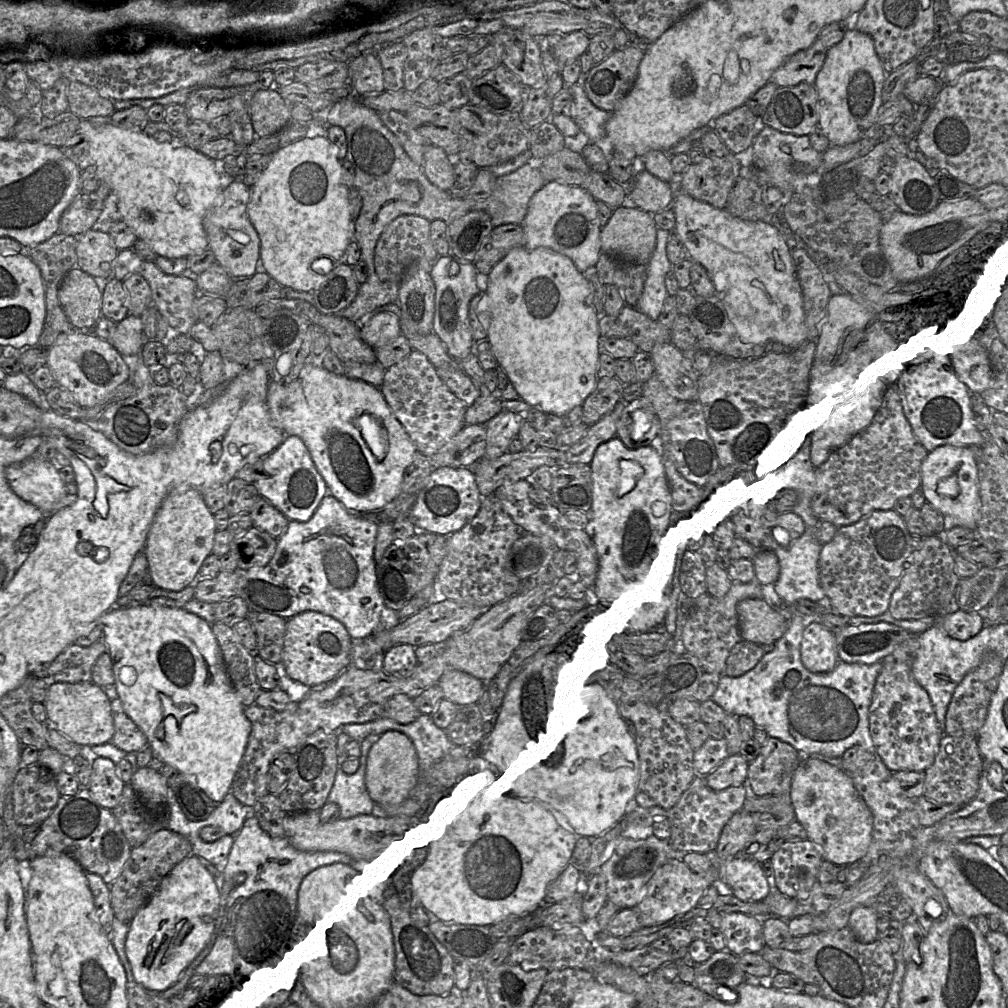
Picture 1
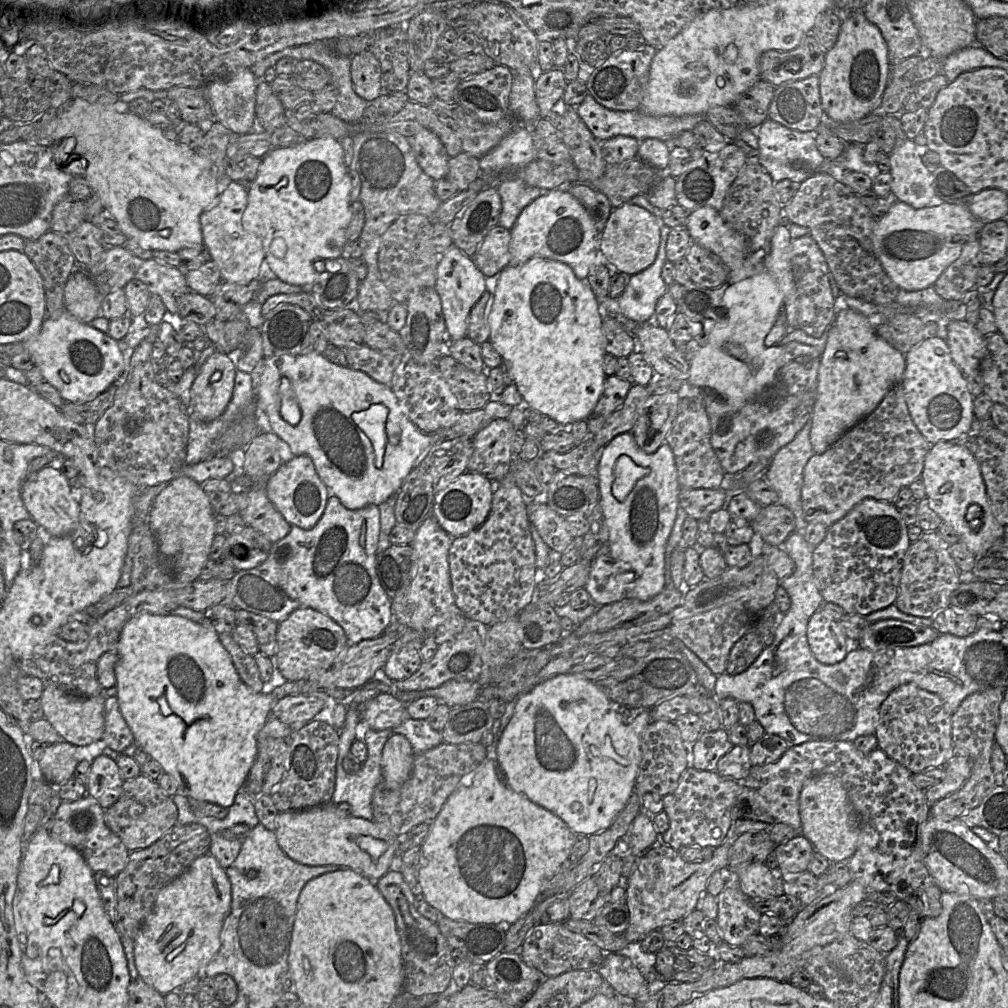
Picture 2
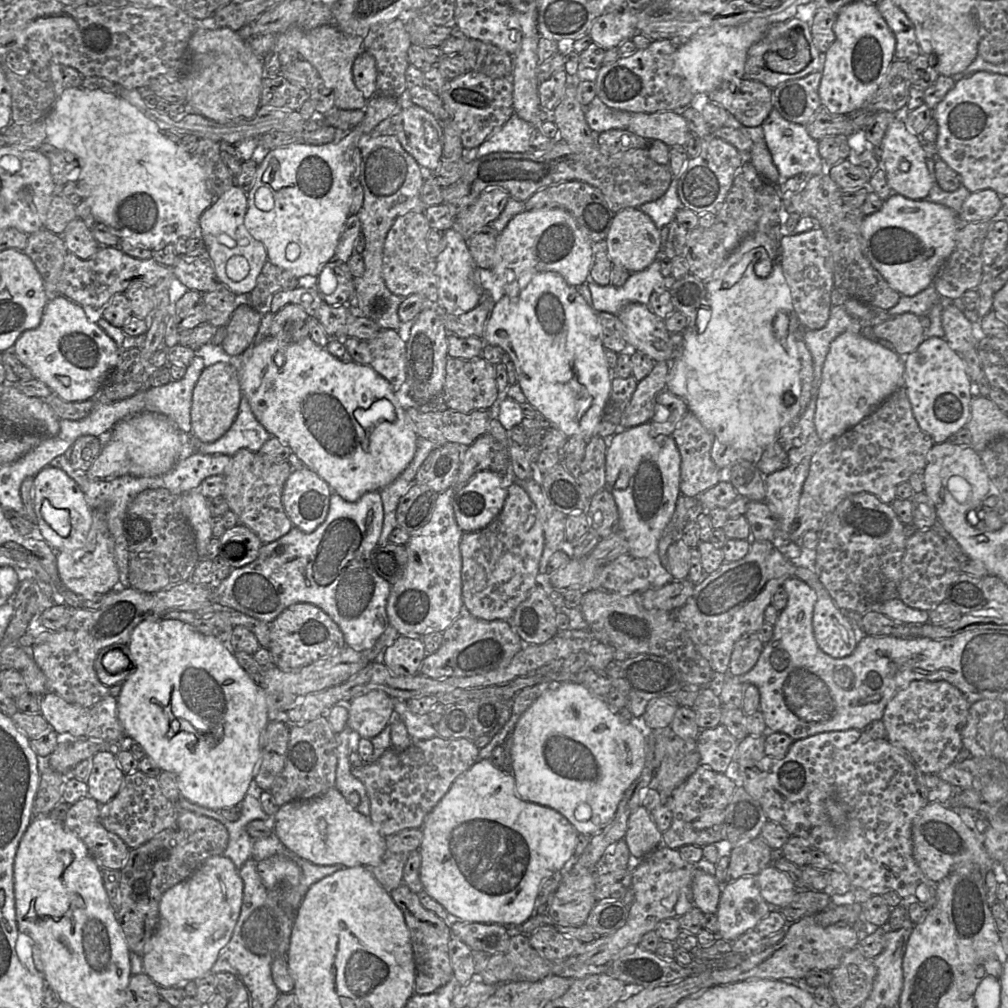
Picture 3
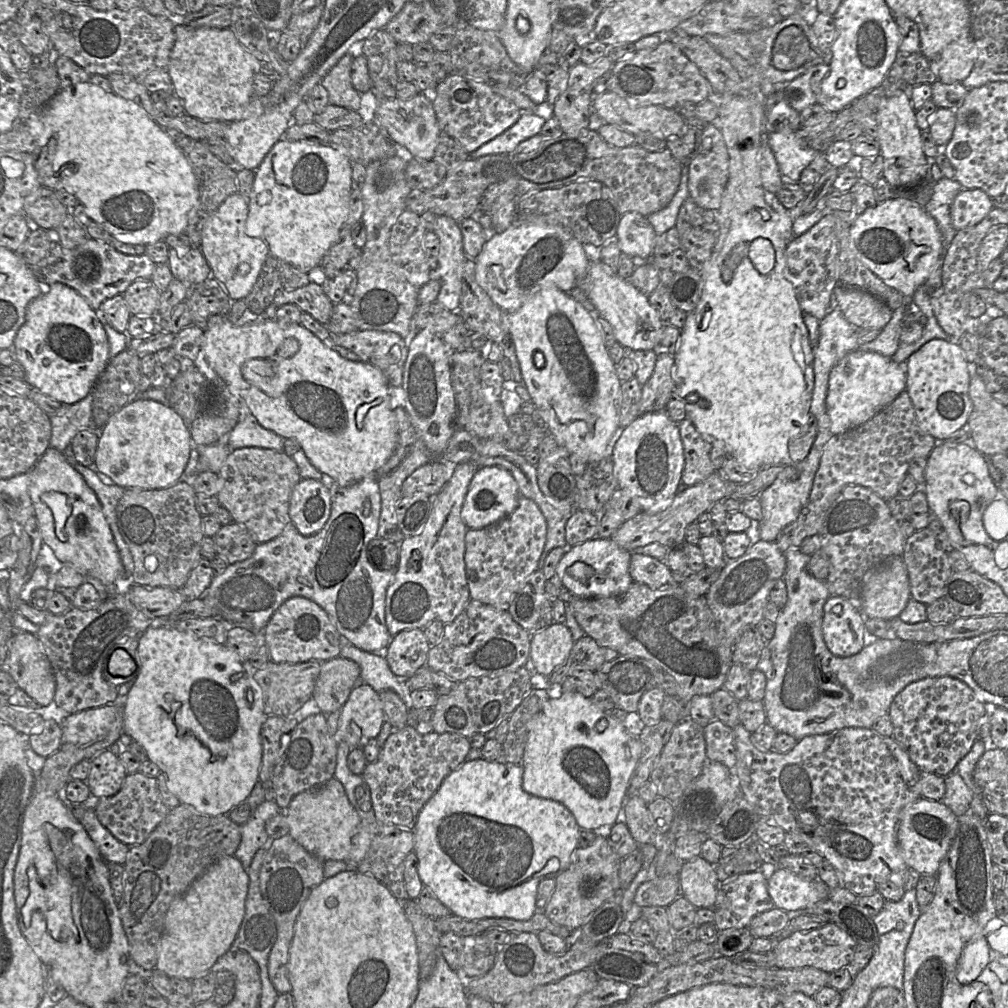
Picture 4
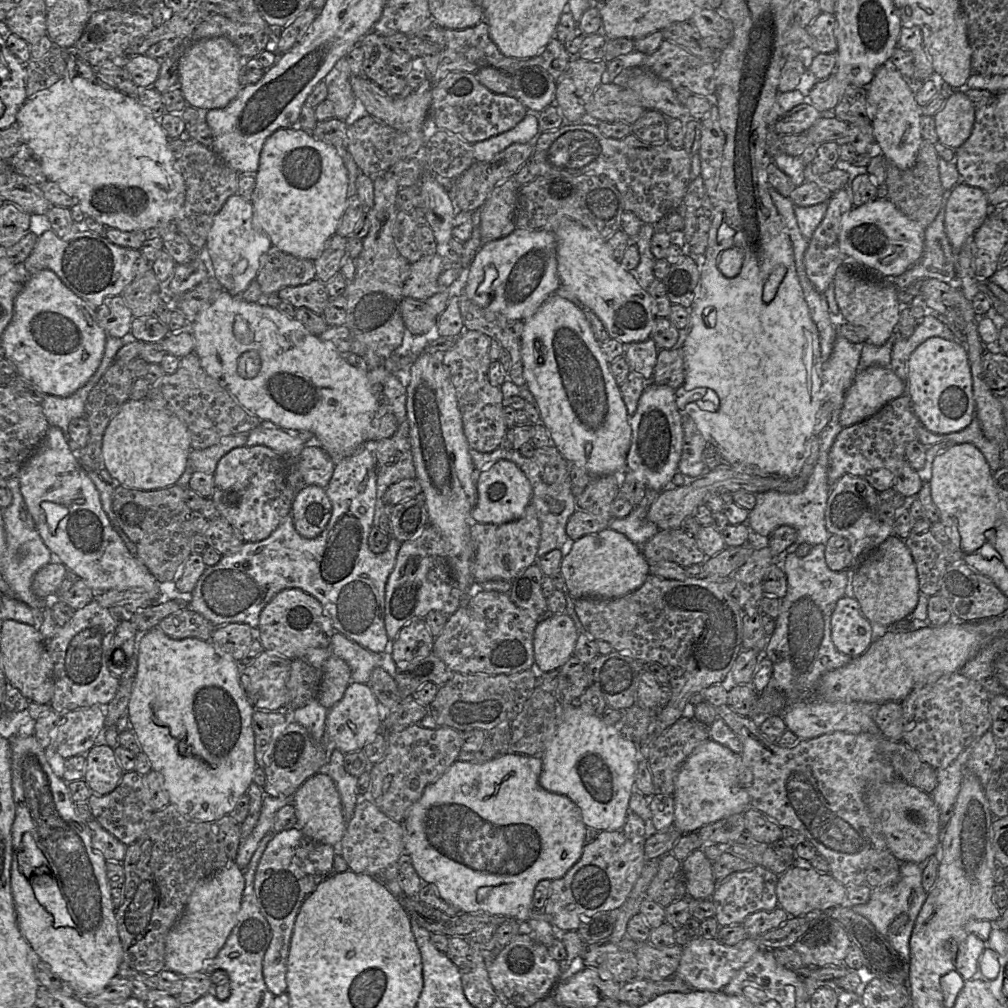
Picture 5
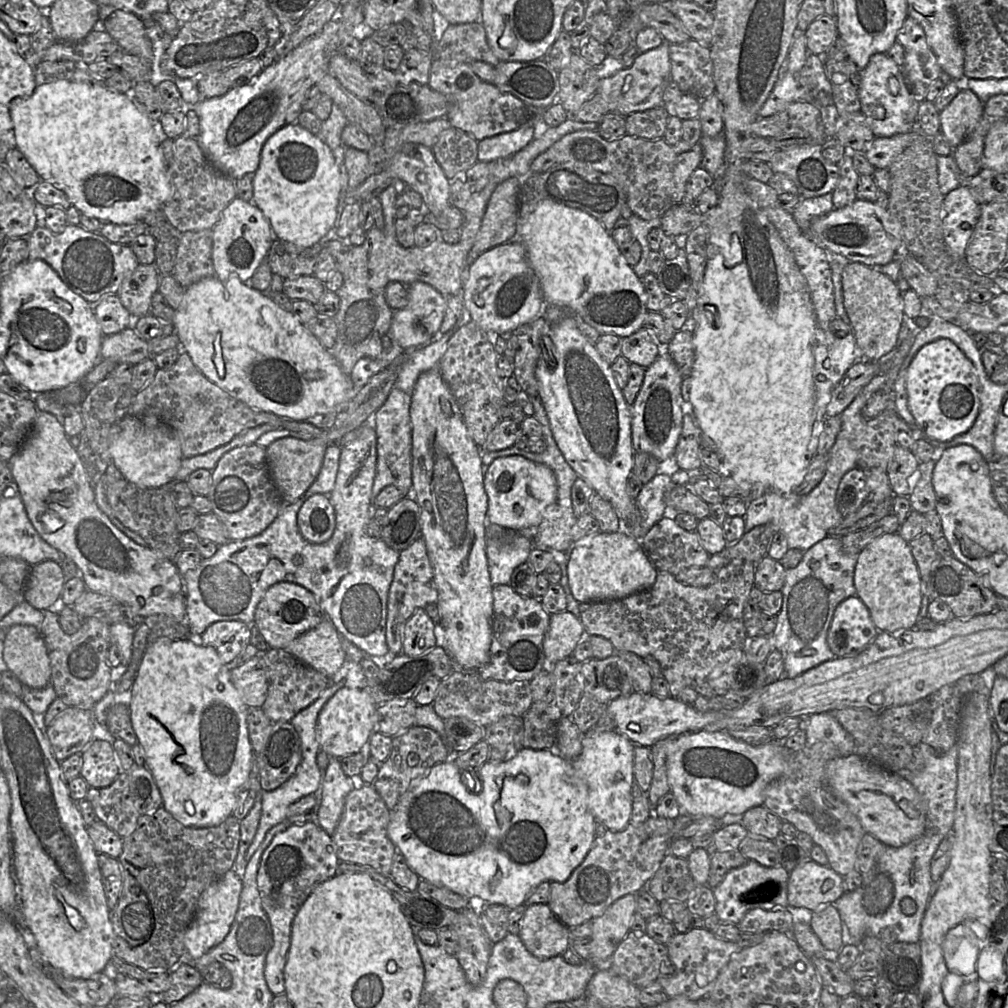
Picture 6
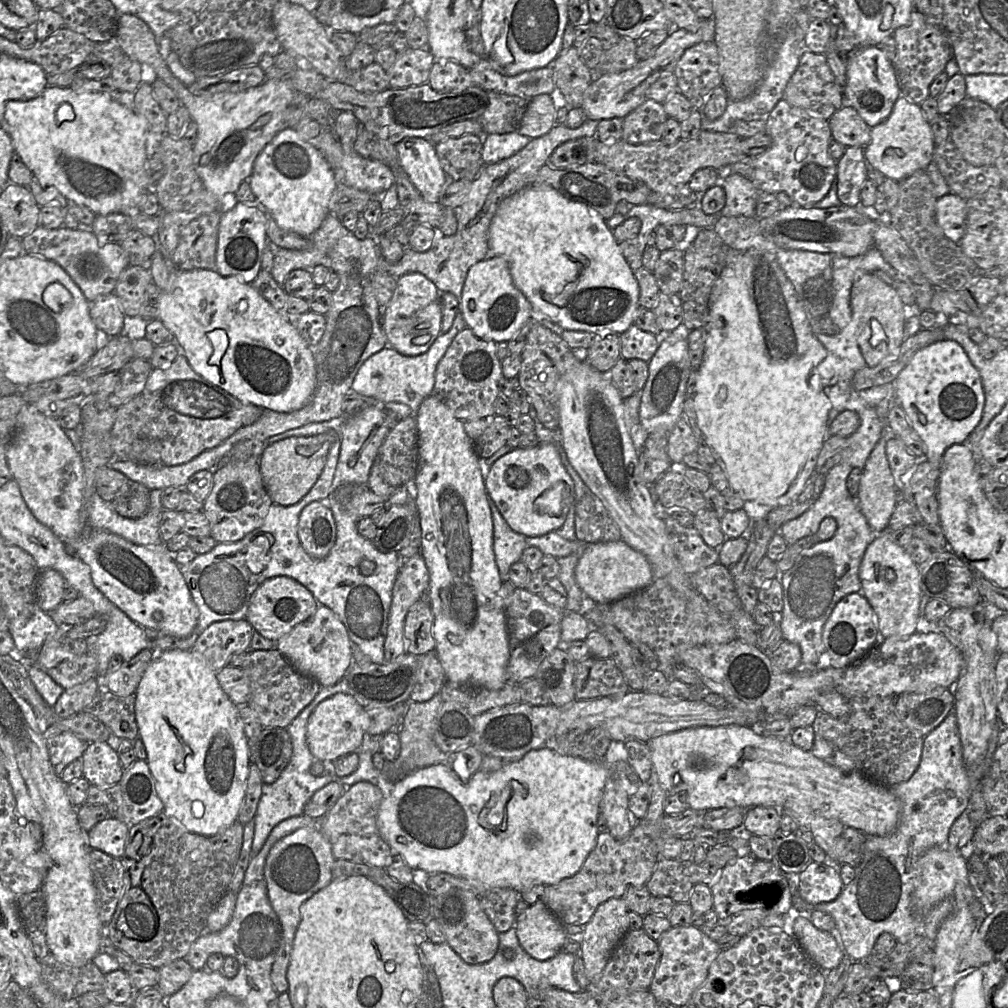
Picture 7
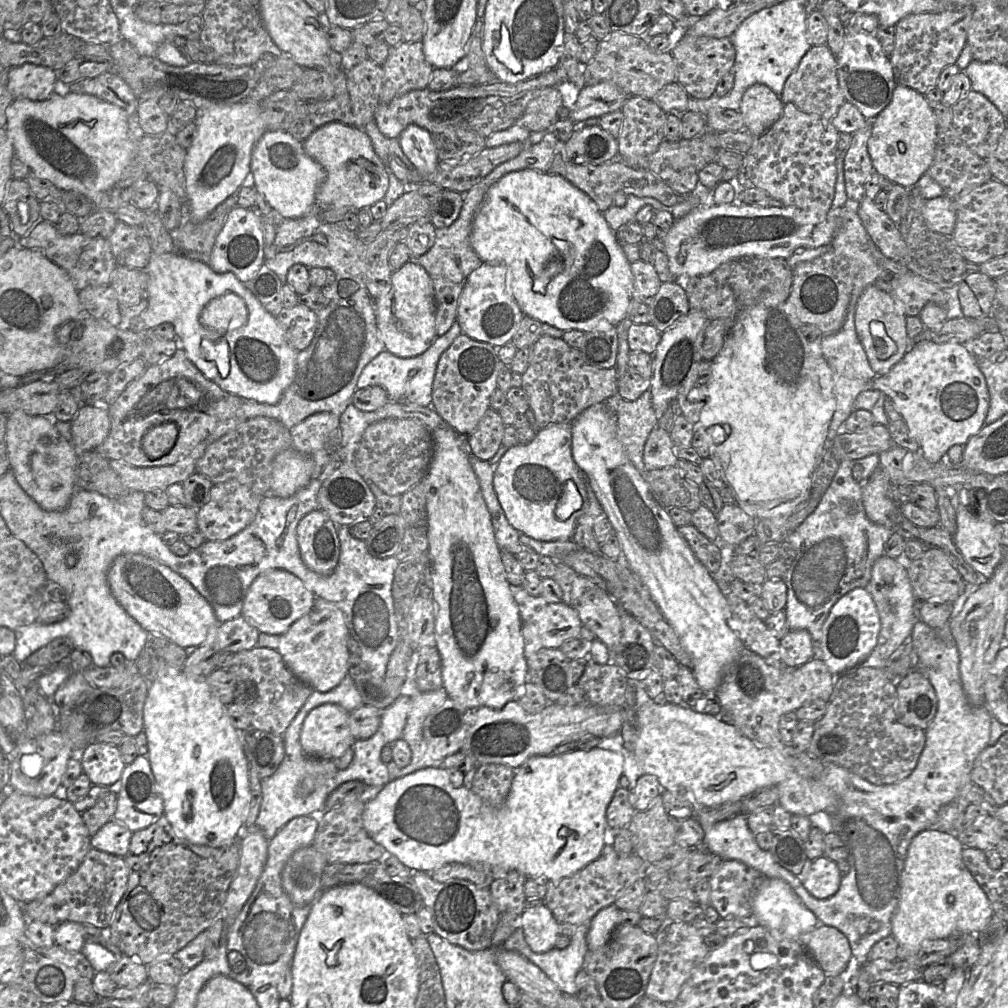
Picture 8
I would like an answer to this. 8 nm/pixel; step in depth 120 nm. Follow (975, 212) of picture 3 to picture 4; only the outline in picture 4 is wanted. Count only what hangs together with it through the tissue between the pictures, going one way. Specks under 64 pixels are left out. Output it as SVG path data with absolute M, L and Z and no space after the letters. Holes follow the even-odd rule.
M963 188L955 197L950 216L956 231L981 222L994 207L993 199L981 189Z

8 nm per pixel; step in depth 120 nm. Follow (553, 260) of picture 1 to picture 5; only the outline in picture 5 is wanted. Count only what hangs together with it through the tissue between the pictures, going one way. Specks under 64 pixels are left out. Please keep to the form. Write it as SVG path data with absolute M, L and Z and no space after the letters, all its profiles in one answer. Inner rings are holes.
M556 294L550 295L539 309L527 320L524 320L524 328L521 336L521 358L523 363L523 375L528 389L533 394L540 411L541 423L546 427L552 439L552 445L561 453L570 465L578 466L586 470L591 476L619 475L627 471L626 458L631 446L632 428L630 417L627 413L625 402L612 372L610 363L601 349L601 344L596 340L591 325L584 313L572 302Z

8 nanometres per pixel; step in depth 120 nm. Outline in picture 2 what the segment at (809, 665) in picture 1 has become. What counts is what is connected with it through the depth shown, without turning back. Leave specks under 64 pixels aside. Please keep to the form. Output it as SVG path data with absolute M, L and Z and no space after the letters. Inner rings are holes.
M819 609L811 616L807 626L807 640L814 657L826 665L841 662L852 643L839 621L827 617Z

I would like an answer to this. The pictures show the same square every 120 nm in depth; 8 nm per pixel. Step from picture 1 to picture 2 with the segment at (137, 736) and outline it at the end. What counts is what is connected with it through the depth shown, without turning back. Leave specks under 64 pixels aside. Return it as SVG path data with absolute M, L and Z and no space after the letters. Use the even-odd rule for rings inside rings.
M106 697L105 725L102 741L112 750L123 753L123 751L134 743L133 734L123 718L117 697Z

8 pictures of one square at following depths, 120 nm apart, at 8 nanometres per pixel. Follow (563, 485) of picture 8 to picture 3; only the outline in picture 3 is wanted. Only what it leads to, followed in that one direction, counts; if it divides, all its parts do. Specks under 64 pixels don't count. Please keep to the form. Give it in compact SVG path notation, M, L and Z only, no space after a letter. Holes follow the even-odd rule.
M477 472L454 495L453 511L462 532L476 532L488 526L501 512L507 498L503 475Z

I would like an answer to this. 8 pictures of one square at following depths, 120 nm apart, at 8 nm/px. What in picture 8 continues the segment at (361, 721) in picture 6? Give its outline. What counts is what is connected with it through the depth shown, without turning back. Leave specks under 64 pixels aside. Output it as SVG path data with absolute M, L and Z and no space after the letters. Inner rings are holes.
M332 703L319 705L305 717L300 743L308 757L336 759L354 745L349 712Z

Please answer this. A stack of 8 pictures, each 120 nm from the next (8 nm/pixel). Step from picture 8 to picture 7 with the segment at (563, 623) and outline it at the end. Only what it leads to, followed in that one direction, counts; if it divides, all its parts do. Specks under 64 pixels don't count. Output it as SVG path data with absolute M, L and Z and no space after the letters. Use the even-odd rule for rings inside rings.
M509 580L502 583L504 612L509 642L508 682L521 683L534 678L543 660L561 644L561 620L564 611L548 605L540 595L515 587Z

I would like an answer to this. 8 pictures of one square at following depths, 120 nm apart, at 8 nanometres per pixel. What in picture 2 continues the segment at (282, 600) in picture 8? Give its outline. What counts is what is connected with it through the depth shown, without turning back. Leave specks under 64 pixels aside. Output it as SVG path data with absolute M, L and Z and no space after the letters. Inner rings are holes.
M298 608L278 623L274 662L290 682L307 680L313 673L329 668L349 645L344 630L334 620L312 608Z

